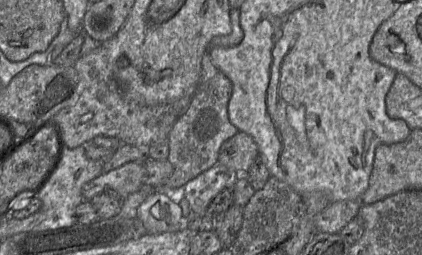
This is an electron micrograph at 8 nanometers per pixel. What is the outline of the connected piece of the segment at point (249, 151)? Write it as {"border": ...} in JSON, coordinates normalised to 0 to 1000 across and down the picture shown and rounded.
{"border":[[[566,514],[526,565],[517,639],[578,682],[611,608],[614,580],[602,545],[590,525]]]}

